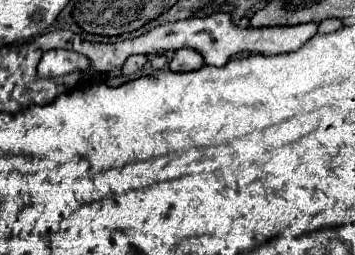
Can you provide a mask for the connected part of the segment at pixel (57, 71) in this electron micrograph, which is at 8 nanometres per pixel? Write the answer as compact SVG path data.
M52 49L42 55L42 61L38 65L40 77L62 77L72 71L84 71L88 69L88 61L82 59L82 55L76 55L74 51L66 49Z

